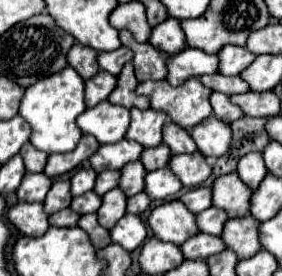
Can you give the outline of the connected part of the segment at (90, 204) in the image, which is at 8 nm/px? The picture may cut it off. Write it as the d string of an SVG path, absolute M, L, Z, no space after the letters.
M86 192L82 196L72 198L70 208L74 208L74 212L78 212L78 214L88 214L88 212L96 212L100 208L100 204L102 204L102 198L98 194Z

